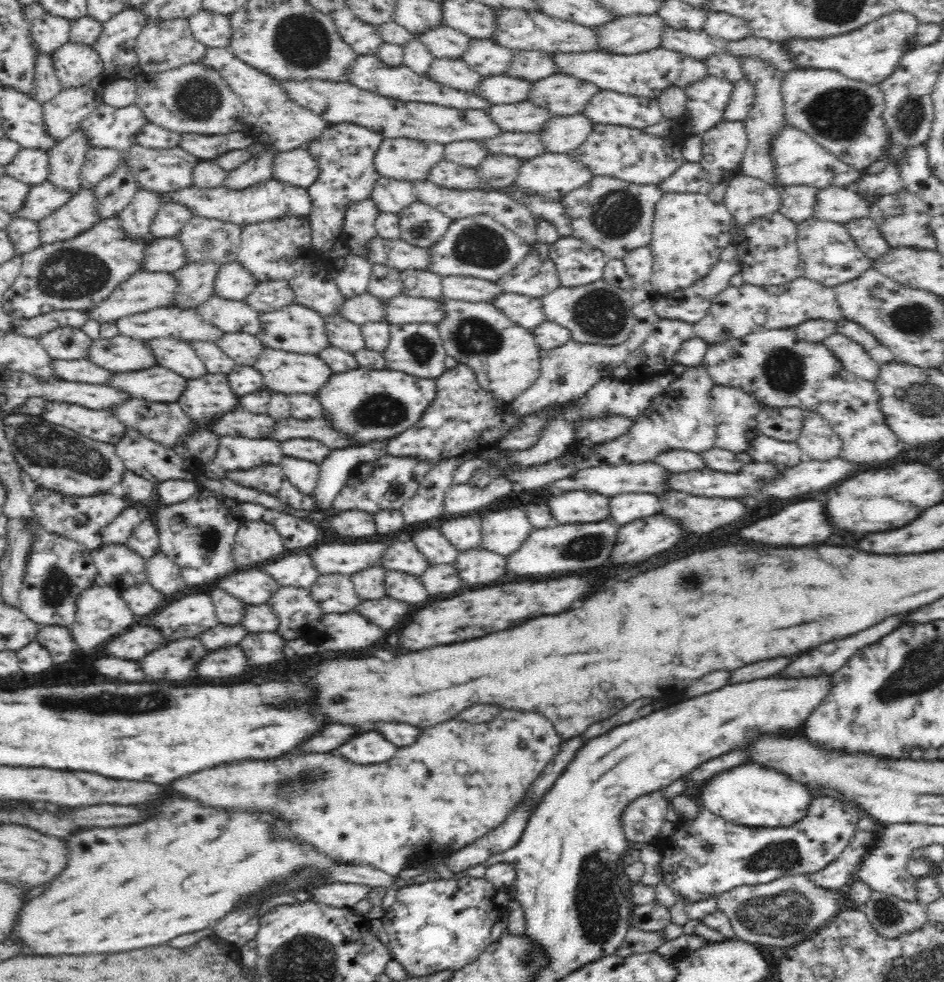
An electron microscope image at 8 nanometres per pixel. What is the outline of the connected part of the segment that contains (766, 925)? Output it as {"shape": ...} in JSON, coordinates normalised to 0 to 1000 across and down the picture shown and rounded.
{"shape":[[[831,890],[824,892],[822,896],[811,900],[792,900],[786,901],[775,906],[766,908],[760,912],[761,925],[776,942],[780,955],[783,958],[788,957],[791,960],[801,962],[810,966],[813,963],[828,965],[832,963],[839,964],[867,949],[871,943],[879,939],[891,929],[890,916],[896,913],[897,904],[871,904],[868,900],[861,898],[857,891],[852,890]]]}

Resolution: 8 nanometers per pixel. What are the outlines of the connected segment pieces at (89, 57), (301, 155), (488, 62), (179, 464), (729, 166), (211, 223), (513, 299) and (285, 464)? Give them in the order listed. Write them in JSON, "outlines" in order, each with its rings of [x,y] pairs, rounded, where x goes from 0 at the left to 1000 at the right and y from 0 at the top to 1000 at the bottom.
{"outlines":[[[[72,42],[56,53],[55,61],[67,91],[91,88],[110,73],[108,60],[96,46]]],[[[323,149],[308,154],[296,154],[290,159],[288,182],[326,191],[337,182],[337,168]]],[[[499,40],[488,59],[510,78],[534,76],[547,53],[517,40]]],[[[132,437],[130,445],[122,455],[136,480],[162,492],[206,489],[196,468],[183,456],[166,452],[142,437]]],[[[765,123],[752,130],[751,133],[745,134],[743,140],[743,163],[740,167],[744,168],[746,174],[752,178],[753,193],[748,198],[756,207],[767,209],[771,183],[774,179],[781,177],[781,174],[784,172],[792,144],[787,123]]],[[[203,220],[188,237],[199,268],[231,268],[251,265],[256,230],[229,223]]],[[[532,296],[519,309],[532,317],[540,328],[557,336],[568,334],[577,327],[572,304]]],[[[301,464],[297,468],[297,477],[299,481],[305,486],[305,489],[317,500],[331,504],[337,491],[337,473],[326,470],[326,468],[316,468],[316,466],[307,466]]]]}

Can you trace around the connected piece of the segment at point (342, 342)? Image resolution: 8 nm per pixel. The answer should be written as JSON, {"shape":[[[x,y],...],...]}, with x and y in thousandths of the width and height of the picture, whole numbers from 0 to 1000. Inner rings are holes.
{"shape":[[[342,321],[350,351],[374,359],[387,354],[381,331],[358,321]]]}

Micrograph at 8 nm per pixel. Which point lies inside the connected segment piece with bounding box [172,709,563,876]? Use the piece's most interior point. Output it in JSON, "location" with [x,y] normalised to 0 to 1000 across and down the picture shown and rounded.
{"location":[487,794]}

